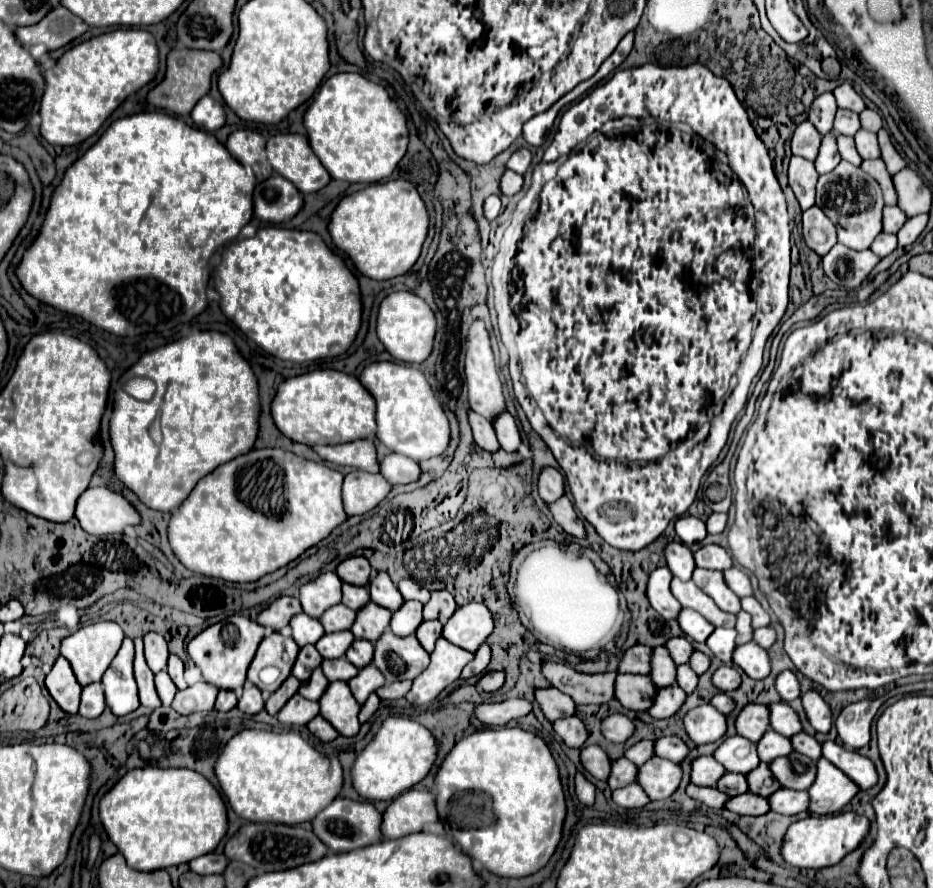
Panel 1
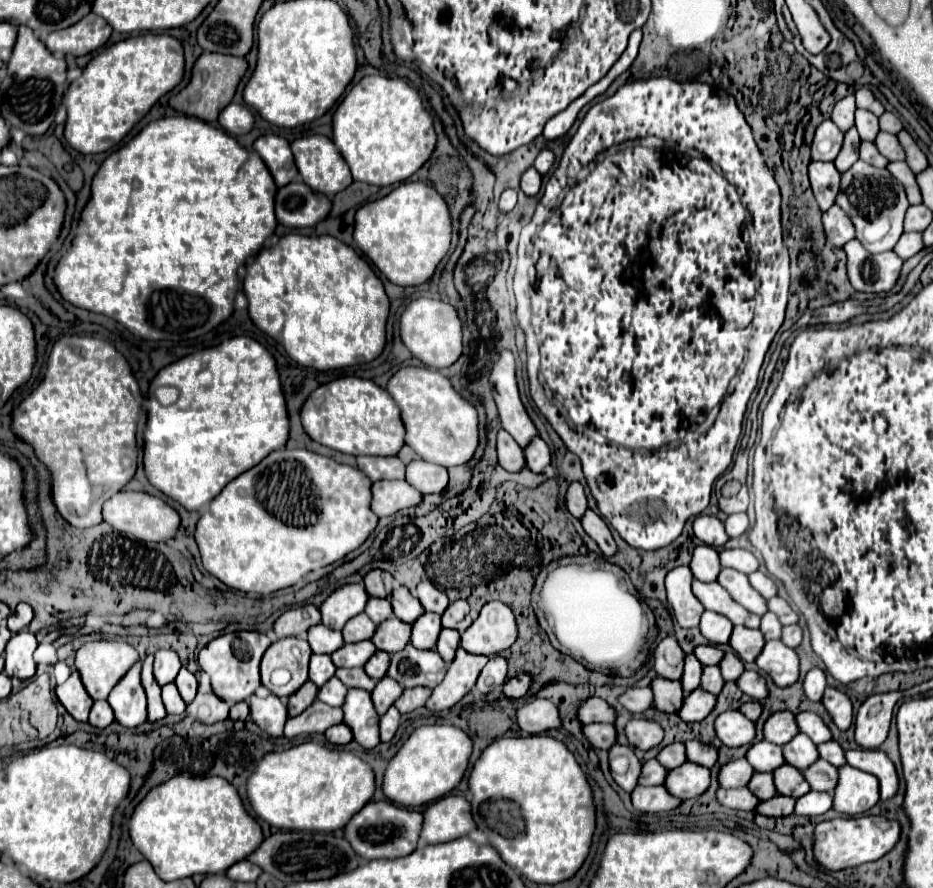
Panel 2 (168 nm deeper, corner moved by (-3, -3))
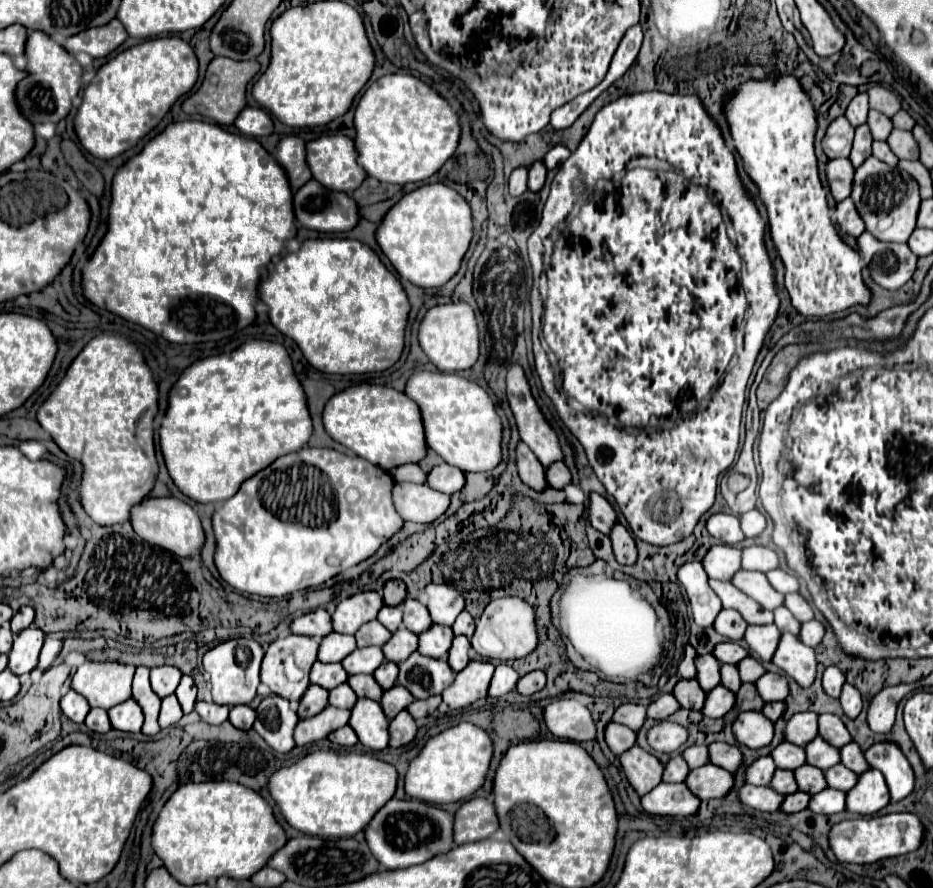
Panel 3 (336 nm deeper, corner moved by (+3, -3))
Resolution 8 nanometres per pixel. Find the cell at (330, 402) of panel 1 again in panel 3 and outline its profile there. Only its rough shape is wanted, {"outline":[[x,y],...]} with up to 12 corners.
{"outline":[[352,385],[322,415],[358,457],[394,469],[426,457],[418,405]]}

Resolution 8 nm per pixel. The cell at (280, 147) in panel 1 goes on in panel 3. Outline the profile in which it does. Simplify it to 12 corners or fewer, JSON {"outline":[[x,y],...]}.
{"outline":[[326,135],[306,149],[324,187],[352,193],[366,179],[354,139]]}

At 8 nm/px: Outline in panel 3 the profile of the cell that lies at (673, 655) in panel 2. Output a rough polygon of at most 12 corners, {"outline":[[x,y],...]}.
{"outline":[[686,647],[684,661],[678,665],[678,675],[682,679],[694,679],[694,657],[696,649]]}

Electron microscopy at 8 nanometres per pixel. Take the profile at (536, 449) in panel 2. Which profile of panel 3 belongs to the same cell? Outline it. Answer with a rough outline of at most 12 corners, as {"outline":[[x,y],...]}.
{"outline":[[564,463],[548,467],[550,487],[562,491],[572,481],[572,473]]}

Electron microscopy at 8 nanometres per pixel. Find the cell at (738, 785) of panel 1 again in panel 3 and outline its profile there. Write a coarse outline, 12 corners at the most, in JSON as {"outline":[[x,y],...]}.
{"outline":[[778,769],[770,787],[790,795],[798,791],[794,771]]}

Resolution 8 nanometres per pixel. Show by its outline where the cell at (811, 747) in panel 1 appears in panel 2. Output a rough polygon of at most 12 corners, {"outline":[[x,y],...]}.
{"outline":[[836,741],[818,745],[818,753],[832,765],[844,765],[844,749]]}

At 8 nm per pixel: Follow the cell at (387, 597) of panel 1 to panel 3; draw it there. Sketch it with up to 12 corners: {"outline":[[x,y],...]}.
{"outline":[[416,599],[402,603],[404,627],[416,635],[430,629],[428,609]]}

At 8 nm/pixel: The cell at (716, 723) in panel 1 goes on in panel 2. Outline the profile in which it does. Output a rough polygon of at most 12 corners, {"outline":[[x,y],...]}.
{"outline":[[724,711],[714,721],[726,747],[754,739],[754,723],[740,711]]}

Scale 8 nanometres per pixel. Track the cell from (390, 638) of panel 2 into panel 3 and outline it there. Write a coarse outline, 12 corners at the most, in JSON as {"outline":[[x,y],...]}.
{"outline":[[398,629],[382,647],[388,661],[406,661],[418,635]]}

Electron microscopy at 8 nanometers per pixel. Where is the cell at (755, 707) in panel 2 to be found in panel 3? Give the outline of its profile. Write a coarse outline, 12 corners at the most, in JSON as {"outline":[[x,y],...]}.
{"outline":[[766,703],[762,713],[778,721],[786,713],[786,703]]}

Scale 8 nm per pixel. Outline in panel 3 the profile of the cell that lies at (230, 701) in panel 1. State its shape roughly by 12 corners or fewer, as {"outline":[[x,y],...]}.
{"outline":[[250,705],[230,711],[230,723],[236,729],[252,729],[256,711]]}

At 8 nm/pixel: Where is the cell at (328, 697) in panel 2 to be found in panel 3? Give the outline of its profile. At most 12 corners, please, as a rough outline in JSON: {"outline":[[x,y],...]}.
{"outline":[[338,685],[330,691],[330,705],[352,709],[358,695],[350,685]]}

